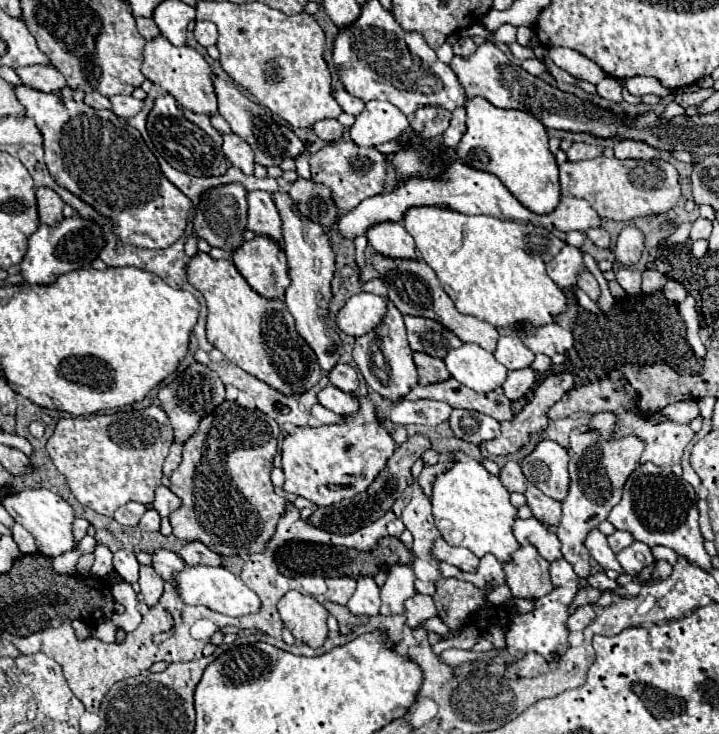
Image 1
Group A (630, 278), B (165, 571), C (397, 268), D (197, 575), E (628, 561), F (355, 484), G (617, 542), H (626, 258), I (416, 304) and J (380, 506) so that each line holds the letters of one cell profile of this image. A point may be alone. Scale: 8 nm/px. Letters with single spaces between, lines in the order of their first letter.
A
B
C I
D
E
F
G
H
J

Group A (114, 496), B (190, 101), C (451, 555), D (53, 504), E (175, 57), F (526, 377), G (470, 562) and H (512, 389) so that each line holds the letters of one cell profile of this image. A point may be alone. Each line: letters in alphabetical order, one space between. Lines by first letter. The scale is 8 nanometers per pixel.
A
B E
C G
D
F H

